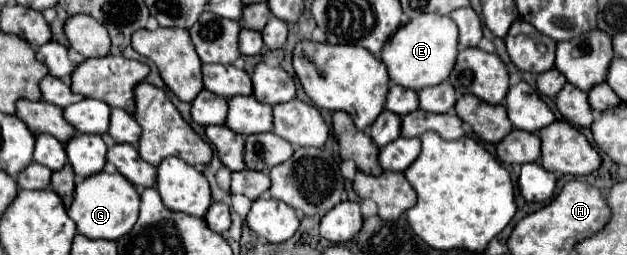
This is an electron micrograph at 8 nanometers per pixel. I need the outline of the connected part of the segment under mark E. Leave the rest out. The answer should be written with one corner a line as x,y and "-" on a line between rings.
416,16
384,44
382,62
388,68
390,80
410,90
422,90
446,82
458,54
458,28
448,16

